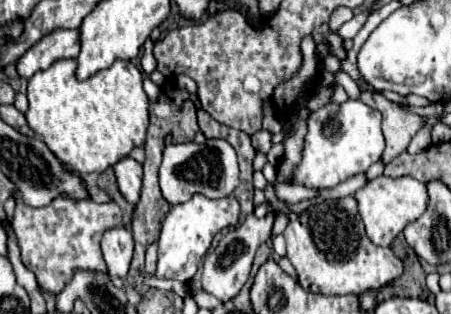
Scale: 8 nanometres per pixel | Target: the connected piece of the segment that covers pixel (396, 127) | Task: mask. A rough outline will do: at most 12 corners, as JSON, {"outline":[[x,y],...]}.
{"outline":[[362,90],[360,100],[384,116],[388,164],[408,148],[422,118],[404,112],[378,90]]}

